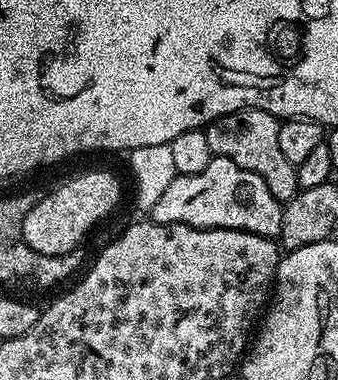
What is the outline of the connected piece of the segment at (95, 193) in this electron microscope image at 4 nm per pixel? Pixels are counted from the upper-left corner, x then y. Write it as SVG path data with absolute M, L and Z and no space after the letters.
M94 169L91 173L82 173L63 185L58 185L47 197L39 196L35 200L32 211L24 219L21 240L26 242L32 251L40 251L40 255L64 255L79 248L86 237L86 232L93 225L98 225L118 205L122 197L122 189L118 181L110 173L102 169Z

